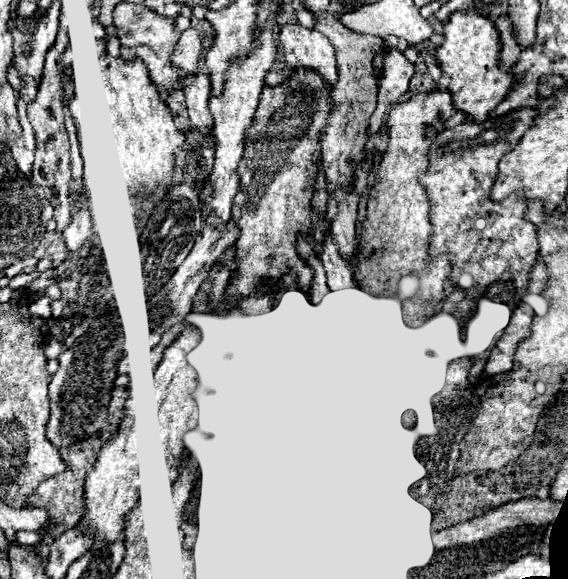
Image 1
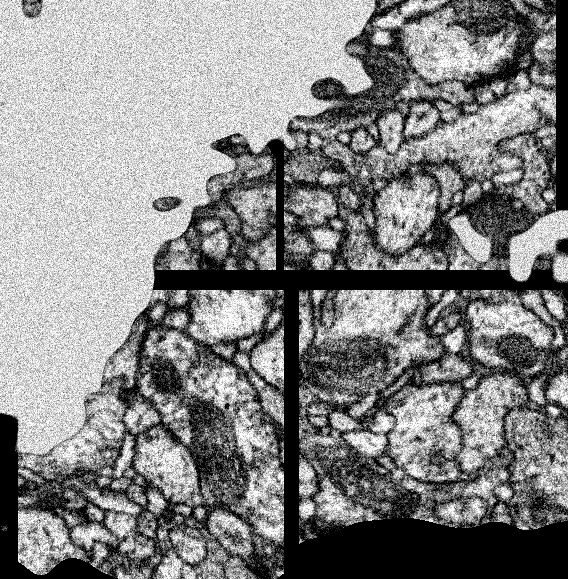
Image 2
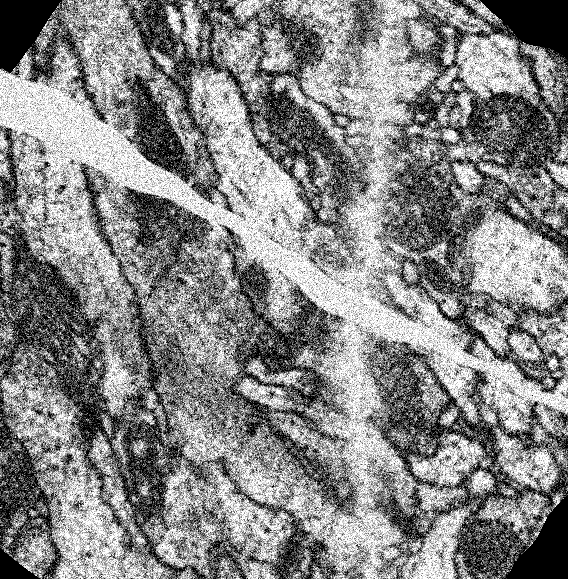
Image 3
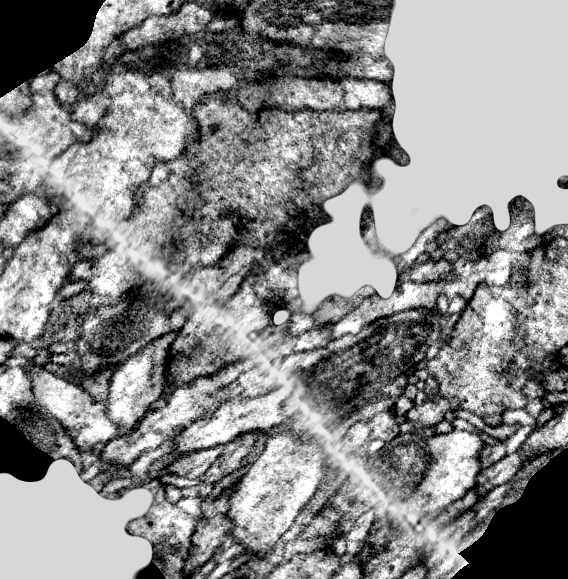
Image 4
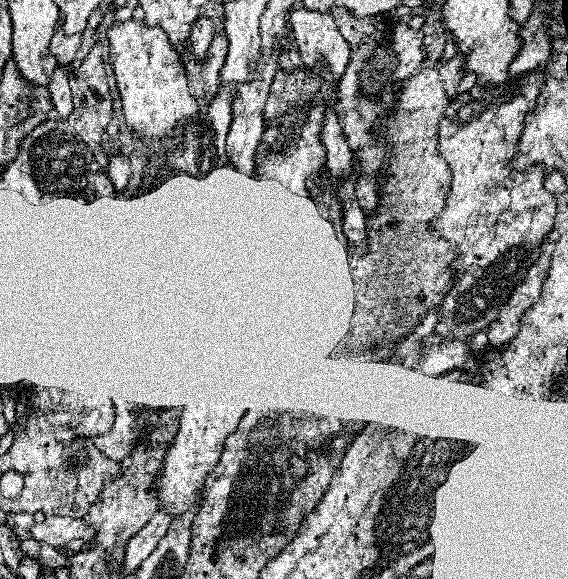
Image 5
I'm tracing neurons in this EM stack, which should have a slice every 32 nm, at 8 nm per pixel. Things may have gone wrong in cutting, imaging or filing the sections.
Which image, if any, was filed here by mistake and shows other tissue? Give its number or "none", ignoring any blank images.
2

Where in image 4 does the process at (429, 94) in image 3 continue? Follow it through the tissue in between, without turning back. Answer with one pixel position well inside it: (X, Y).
(495, 346)

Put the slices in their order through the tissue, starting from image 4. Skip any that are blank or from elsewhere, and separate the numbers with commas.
4, 5, 3, 1

